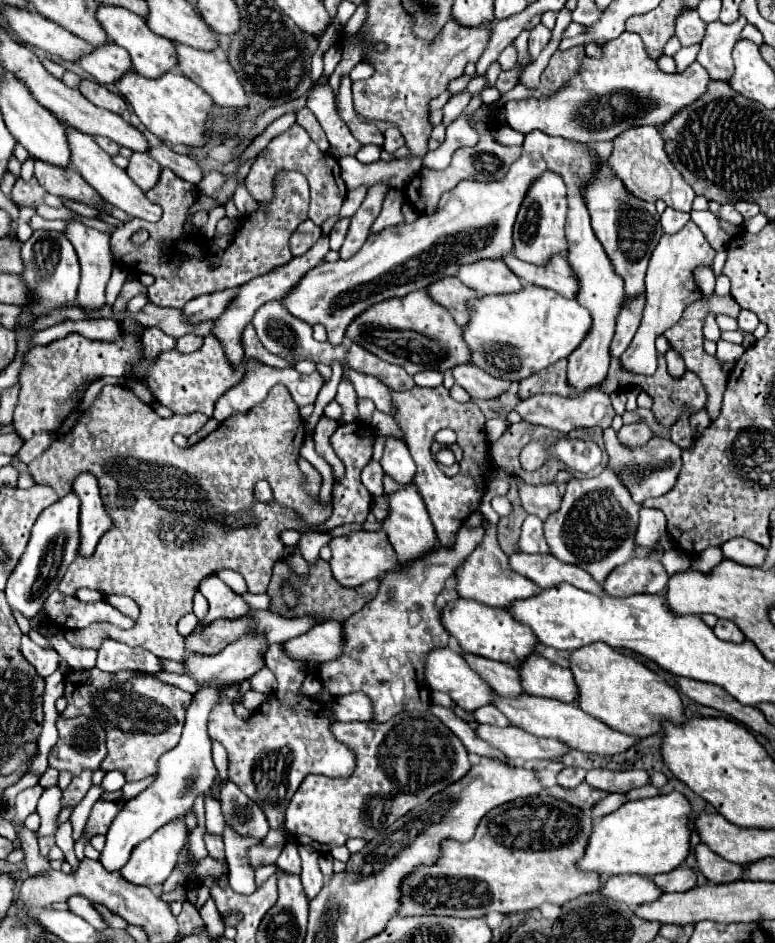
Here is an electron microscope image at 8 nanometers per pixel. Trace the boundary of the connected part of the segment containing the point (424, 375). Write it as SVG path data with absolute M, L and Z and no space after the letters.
M425 370L415 374L415 384L421 388L433 388L433 386L439 386L441 382L443 382L443 374L437 370Z

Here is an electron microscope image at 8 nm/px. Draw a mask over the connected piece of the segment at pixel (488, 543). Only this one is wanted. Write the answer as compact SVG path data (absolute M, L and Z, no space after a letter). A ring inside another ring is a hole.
M495 470L493 480L489 482L489 488L485 488L485 496L481 500L481 514L487 516L489 528L487 528L487 536L481 540L481 544L475 548L475 552L465 558L463 566L457 568L457 592L461 598L469 598L469 600L477 600L481 604L487 606L495 606L495 608L509 608L515 600L525 600L531 596L537 596L537 592L541 592L541 588L537 584L533 584L529 578L513 572L509 568L509 556L501 550L499 540L497 540L497 524L499 524L499 516L497 512L491 510L491 498L499 496L499 494L507 494L509 490L509 474Z

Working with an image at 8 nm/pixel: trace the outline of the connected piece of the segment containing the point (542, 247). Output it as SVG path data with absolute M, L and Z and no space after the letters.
M543 172L541 178L531 186L517 214L513 254L519 260L525 260L537 266L545 266L555 254L567 254L567 238L563 230L565 216L567 216L567 200L565 200L563 178L555 172Z

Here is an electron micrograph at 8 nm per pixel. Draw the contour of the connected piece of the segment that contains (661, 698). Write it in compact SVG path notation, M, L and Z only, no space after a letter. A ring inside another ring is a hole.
M591 644L579 648L571 654L571 672L579 686L579 708L607 726L631 734L631 736L653 736L661 734L661 724L669 720L671 724L683 724L683 702L677 692L667 680L651 672L645 664L635 660L633 656L621 654L607 644Z

